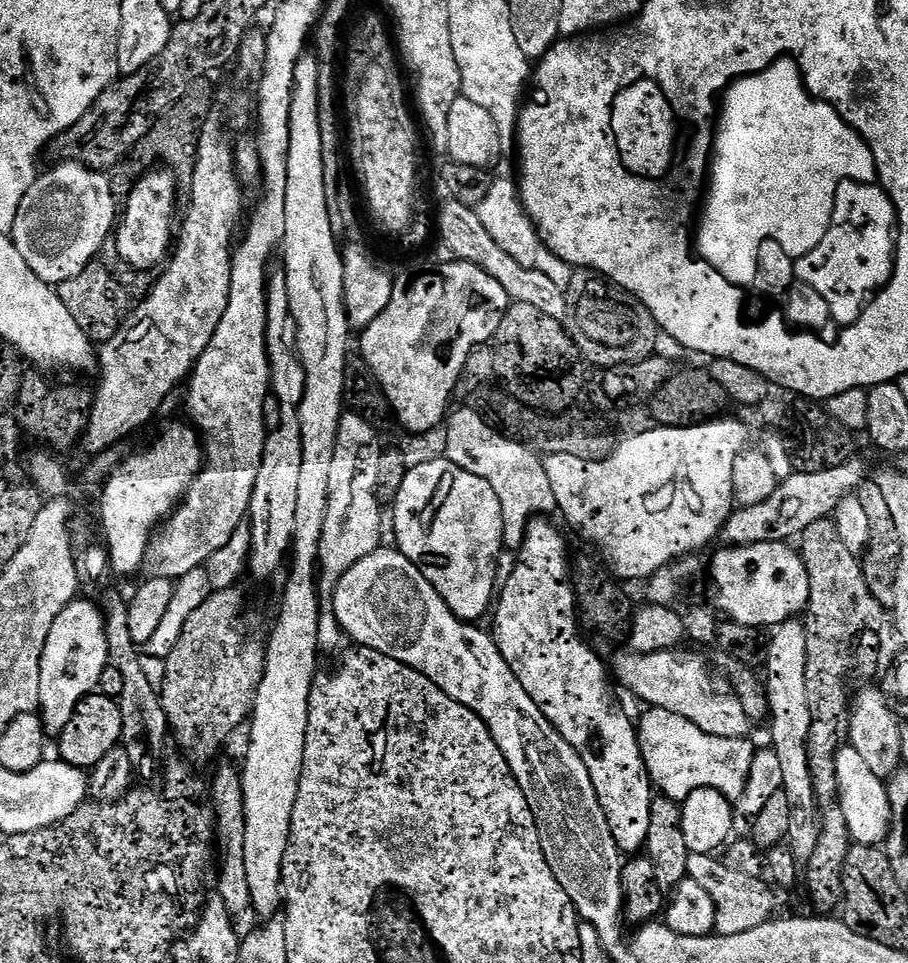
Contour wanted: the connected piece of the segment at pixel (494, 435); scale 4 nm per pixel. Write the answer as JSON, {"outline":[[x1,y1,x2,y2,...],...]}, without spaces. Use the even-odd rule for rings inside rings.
{"outline":[[464,406,453,411,456,420,450,415,446,420,446,428,452,431,452,441,448,444,446,456,456,456,461,464,472,468,470,474,480,472,478,478,488,476,494,494,498,494,498,502,502,502,502,522,512,520,512,524,520,524,520,532,527,534,528,525,537,518,547,517,547,512,557,511,554,490,550,486,550,478,546,478,543,459,513,440,507,440,501,432,489,426,471,407],[512,512,520,512,520,516,512,516]]}

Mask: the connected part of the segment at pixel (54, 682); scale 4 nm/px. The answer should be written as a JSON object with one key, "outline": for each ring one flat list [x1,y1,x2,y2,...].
{"outline":[[83,598,72,601,50,626,46,650,40,667,40,706,38,715,44,722,45,733,59,734,86,696,93,695,100,683,100,675,108,665,104,614,95,603]]}

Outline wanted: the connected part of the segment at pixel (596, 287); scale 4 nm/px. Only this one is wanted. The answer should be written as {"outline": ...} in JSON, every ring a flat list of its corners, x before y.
{"outline":[[588,270,573,271,564,297,570,310,566,317,568,334,589,365,597,364,600,370,624,370,656,355,655,340,661,331,638,298]]}

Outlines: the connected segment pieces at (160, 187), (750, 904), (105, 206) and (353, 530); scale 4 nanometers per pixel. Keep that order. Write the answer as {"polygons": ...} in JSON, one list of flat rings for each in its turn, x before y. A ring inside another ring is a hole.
{"polygons":[[[157,169,144,175,131,190,114,236,119,256,136,270,148,270,160,262,162,264,169,251,170,228,178,185,171,171]],[[691,853,688,857,688,879,698,882,698,886,702,886,714,900,716,932,719,935,746,934,746,930,754,930,754,926,762,926,773,919,777,893,767,883,764,885,761,877,748,877,727,869,715,855]],[[60,162,57,165,57,168,52,168,49,172,41,171,36,179,25,187,22,206,18,206,18,214,14,218,14,226,10,233,12,241,18,246,18,254,22,254,22,258,26,258,26,266,30,266,30,270,34,270,34,274,38,274,38,278,42,278,42,282,53,286,58,286,62,282,82,274,82,270,86,270,86,266,99,257,96,255,103,250,104,243,107,240,109,243,110,237,114,232,114,225,118,220,118,206,116,210,116,200,112,197,112,184,107,180,107,175,104,172,93,172,91,168,85,168,84,165,75,162]],[[344,414,340,417,338,426,338,438,336,439,336,449,334,450,334,463,330,469,330,500,326,506,326,522,322,526,322,542,320,543,320,562,318,565,318,591,320,593,320,621,318,622,318,646,320,652,332,652,340,643,345,643,344,631,340,628,338,618,334,614,334,602,332,595,338,586,340,579,352,566,362,562,370,554,374,554,376,549,381,547,380,540,380,511,382,505,380,499,376,497,376,487,378,486,378,462,382,445,376,437,376,432,371,423,363,416,355,414]]]}

